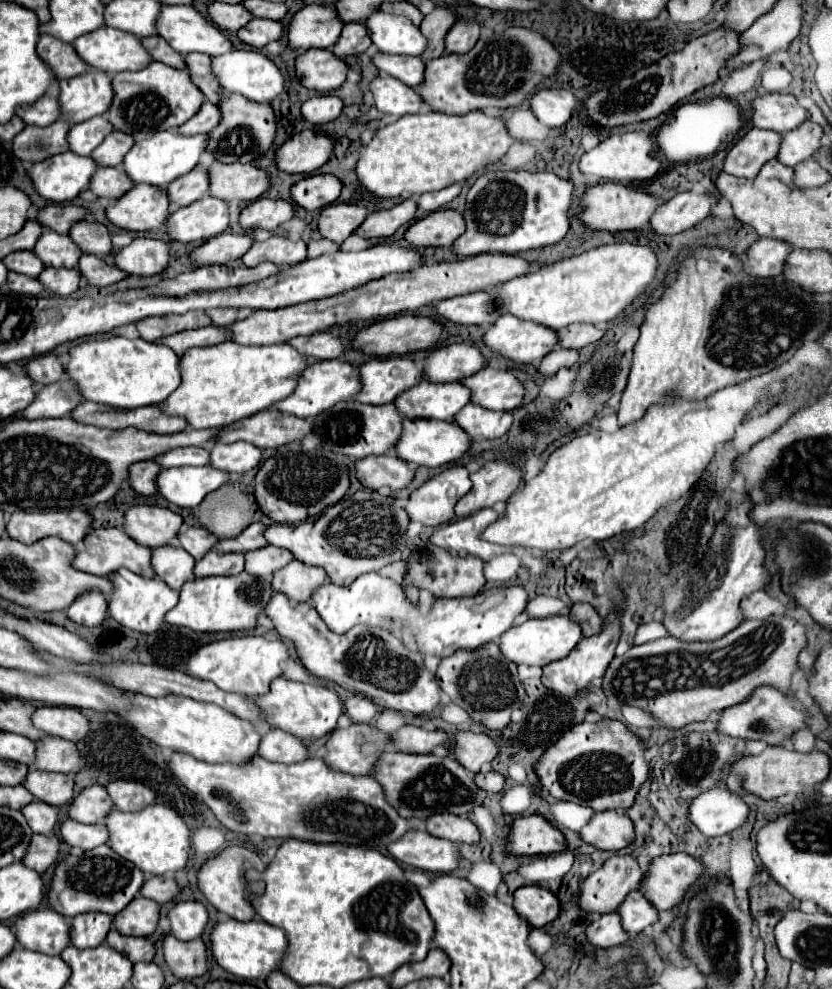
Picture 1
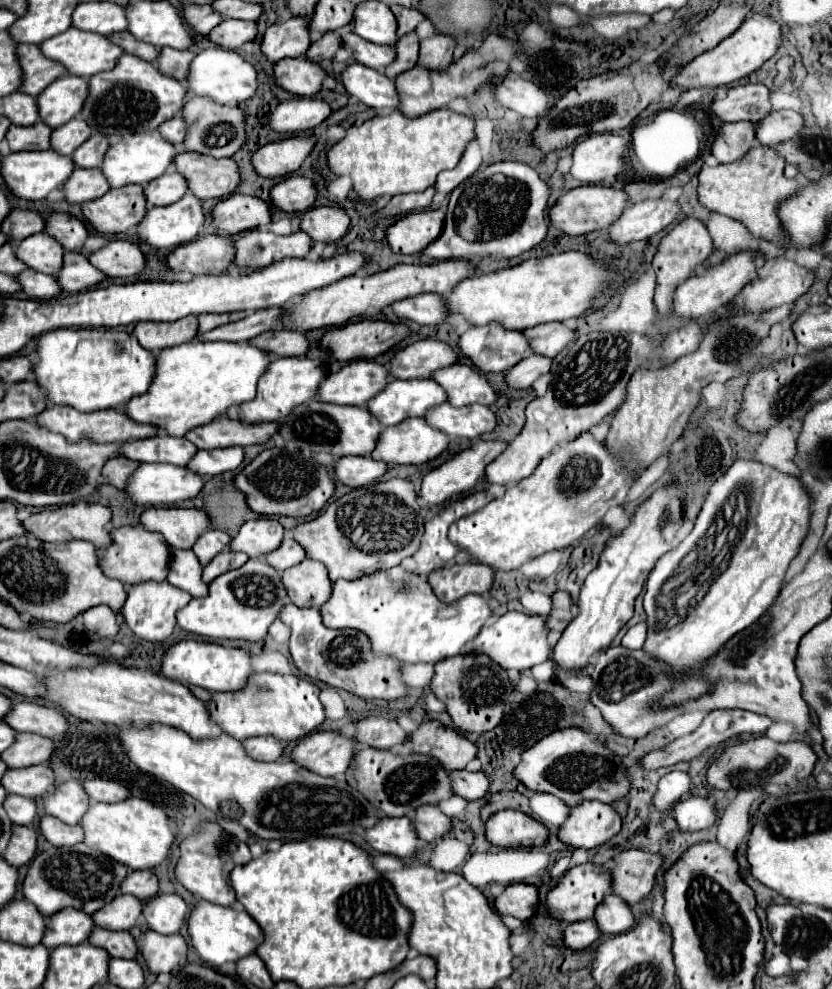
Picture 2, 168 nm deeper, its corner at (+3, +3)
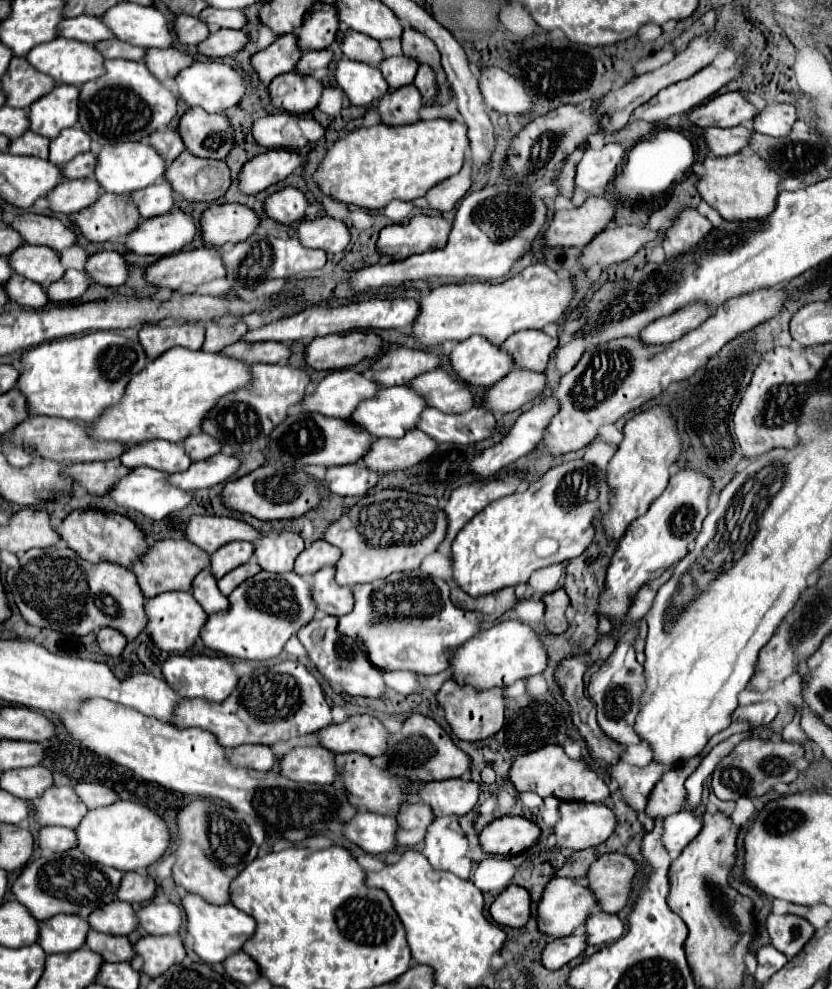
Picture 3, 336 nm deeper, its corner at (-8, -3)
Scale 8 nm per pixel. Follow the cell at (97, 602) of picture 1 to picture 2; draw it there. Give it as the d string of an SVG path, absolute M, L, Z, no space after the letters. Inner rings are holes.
M94 606L94 608L86 610L84 624L90 632L98 634L100 638L114 638L120 630L116 614L106 606Z

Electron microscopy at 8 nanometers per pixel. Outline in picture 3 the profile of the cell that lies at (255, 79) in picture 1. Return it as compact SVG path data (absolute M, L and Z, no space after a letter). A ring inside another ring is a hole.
M207 60L207 62L193 62L193 66L181 70L175 78L177 82L177 92L179 98L187 102L187 106L201 106L207 112L223 112L231 106L237 106L243 96L245 96L245 78L239 74L237 68L217 62L217 60Z

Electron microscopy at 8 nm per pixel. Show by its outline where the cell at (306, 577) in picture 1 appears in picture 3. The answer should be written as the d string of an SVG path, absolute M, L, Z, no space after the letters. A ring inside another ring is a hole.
M325 566L325 568L317 570L311 578L313 578L311 598L317 606L317 610L337 616L337 618L343 614L349 614L349 610L353 608L353 594L349 588L339 586L335 582L333 566Z

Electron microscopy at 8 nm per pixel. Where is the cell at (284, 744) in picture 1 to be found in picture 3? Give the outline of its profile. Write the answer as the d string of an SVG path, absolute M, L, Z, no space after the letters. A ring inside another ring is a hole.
M237 746L231 752L231 762L237 766L249 766L253 770L271 770L277 762L271 746Z

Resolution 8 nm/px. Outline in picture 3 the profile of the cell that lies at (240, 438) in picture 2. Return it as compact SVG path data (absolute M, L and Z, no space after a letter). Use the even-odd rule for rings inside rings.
M203 430L197 432L197 434L191 434L189 438L185 438L183 446L185 446L185 450L189 450L191 458L197 460L197 462L219 454L221 448L223 448L223 444L221 444L217 438L209 436L209 434L203 432Z

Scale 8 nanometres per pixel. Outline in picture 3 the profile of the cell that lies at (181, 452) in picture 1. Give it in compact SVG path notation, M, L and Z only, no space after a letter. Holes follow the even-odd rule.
M149 440L143 444L131 446L129 450L125 450L125 454L121 454L121 462L129 468L149 466L169 474L183 472L193 464L191 456L185 452L181 444L173 444L165 440Z

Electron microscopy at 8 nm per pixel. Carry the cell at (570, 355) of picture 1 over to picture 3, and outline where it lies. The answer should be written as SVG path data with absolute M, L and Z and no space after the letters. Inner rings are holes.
M515 368L493 384L485 394L485 408L491 412L513 412L523 404L535 400L547 384L547 376L543 372Z

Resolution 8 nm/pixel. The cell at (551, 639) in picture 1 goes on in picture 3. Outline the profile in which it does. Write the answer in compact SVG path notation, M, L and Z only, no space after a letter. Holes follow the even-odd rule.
M505 620L497 622L493 628L479 632L477 638L471 638L457 654L453 654L453 678L457 682L465 682L477 690L493 688L493 686L509 686L515 680L529 678L539 674L547 668L547 650L539 638L539 634L519 622L519 620Z

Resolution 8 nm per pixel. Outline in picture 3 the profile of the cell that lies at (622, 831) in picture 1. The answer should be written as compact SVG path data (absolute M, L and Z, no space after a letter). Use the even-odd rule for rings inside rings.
M561 802L561 818L555 826L557 846L563 850L585 850L603 844L617 826L617 818L605 804Z

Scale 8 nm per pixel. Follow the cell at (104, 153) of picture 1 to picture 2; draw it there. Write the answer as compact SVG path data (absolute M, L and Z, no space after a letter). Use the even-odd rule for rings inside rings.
M92 134L86 144L80 144L70 158L74 158L76 168L98 168L102 164L102 156L108 148L108 138L102 134Z

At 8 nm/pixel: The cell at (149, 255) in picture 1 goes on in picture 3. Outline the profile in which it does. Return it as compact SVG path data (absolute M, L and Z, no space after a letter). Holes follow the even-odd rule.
M97 252L89 256L85 272L91 274L97 284L123 286L129 278L129 264L119 252Z

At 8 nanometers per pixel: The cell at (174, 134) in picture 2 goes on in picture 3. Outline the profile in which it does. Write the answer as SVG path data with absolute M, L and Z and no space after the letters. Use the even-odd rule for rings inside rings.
M159 130L157 134L149 136L149 144L155 150L161 150L161 154L165 154L165 160L169 162L173 162L185 150L185 144L177 130Z

